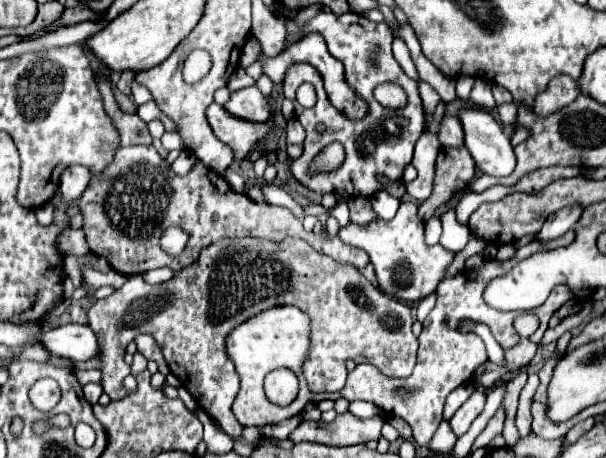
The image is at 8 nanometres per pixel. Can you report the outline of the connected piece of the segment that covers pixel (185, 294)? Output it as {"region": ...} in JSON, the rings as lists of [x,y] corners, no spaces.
{"region":[[[290,237],[282,243],[270,243],[266,239],[220,239],[218,243],[206,247],[198,257],[198,263],[182,269],[176,277],[162,285],[144,283],[142,275],[132,275],[122,285],[122,289],[114,291],[106,299],[98,299],[88,309],[88,325],[96,333],[98,339],[98,359],[102,371],[102,389],[112,399],[118,401],[126,395],[122,385],[124,377],[131,368],[126,365],[124,351],[130,341],[138,333],[152,335],[170,367],[170,371],[180,379],[180,383],[192,393],[198,405],[226,431],[230,437],[240,437],[242,425],[232,415],[232,401],[238,393],[238,373],[230,357],[226,355],[226,335],[250,315],[264,311],[266,307],[290,303],[306,311],[312,319],[312,353],[308,363],[316,363],[316,371],[328,371],[328,379],[332,379],[332,391],[340,391],[346,381],[346,359],[354,359],[356,363],[370,363],[378,367],[388,377],[408,377],[416,365],[416,349],[418,339],[412,335],[412,313],[410,307],[398,303],[398,299],[390,299],[382,295],[354,265],[342,265],[334,259],[320,255],[306,241]]]}

